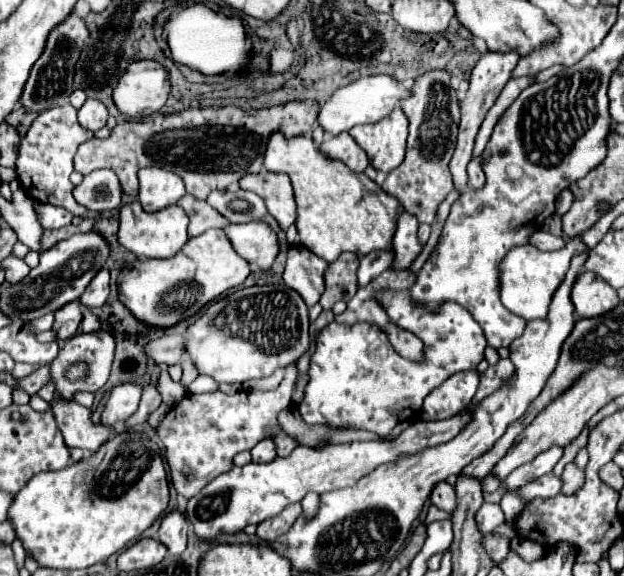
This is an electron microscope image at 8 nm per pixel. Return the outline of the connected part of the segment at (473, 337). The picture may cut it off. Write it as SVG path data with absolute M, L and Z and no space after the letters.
M381 291L377 297L393 323L423 341L423 361L401 357L377 325L327 325L317 339L317 351L311 355L311 379L305 401L299 405L299 413L307 425L365 429L385 437L397 423L415 417L423 399L445 379L453 373L475 369L483 361L485 335L477 321L473 321L473 315L465 313L461 305L445 305L437 317L429 317L429 313L421 313L409 301L409 291Z

